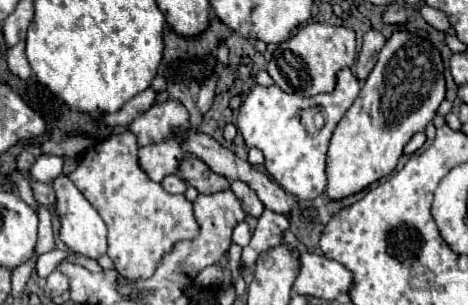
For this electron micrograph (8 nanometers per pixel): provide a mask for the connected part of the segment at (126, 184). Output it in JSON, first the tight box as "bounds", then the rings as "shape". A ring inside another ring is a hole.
{"bounds":[69,131,199,279],"shape":[[[131,131],[111,135],[101,143],[89,147],[79,157],[79,167],[69,175],[75,187],[87,197],[87,201],[101,213],[109,227],[107,255],[115,269],[129,279],[149,279],[163,257],[163,251],[171,251],[171,243],[179,239],[193,239],[199,225],[193,217],[193,203],[183,195],[171,195],[163,191],[159,183],[153,183],[143,175],[137,163],[137,139]]]}

